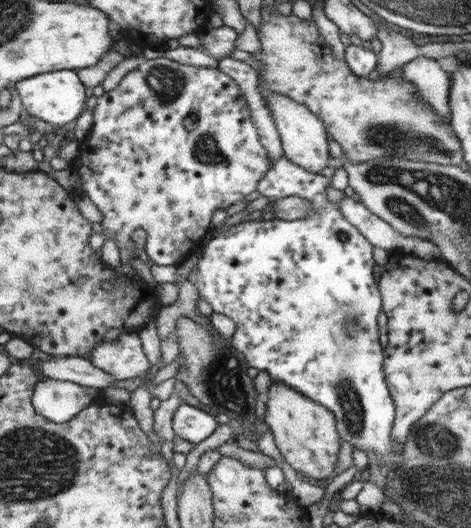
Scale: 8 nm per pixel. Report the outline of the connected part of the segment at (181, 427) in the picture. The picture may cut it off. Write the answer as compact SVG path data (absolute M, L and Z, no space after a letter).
M181 403L177 407L173 428L182 440L187 440L195 446L214 432L216 422L212 416L196 410L196 407L186 406L186 403Z

